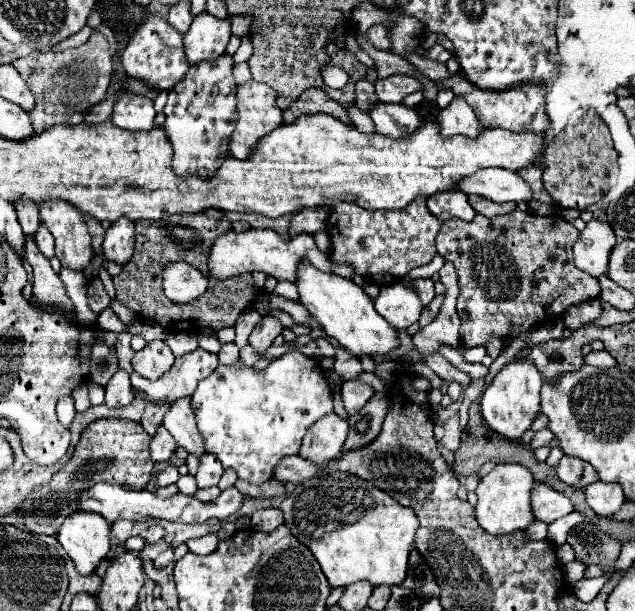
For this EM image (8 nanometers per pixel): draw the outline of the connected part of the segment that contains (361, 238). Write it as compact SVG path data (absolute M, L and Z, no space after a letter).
M417 199L417 203L413 203L413 209L409 207L409 209L377 209L377 211L363 209L353 201L341 201L331 207L331 213L327 219L327 233L331 237L333 259L351 263L355 267L355 273L371 283L391 283L391 279L393 281L403 279L411 269L427 265L437 253L435 237L439 227L441 227L441 221L437 221L435 215L427 211L425 199Z

